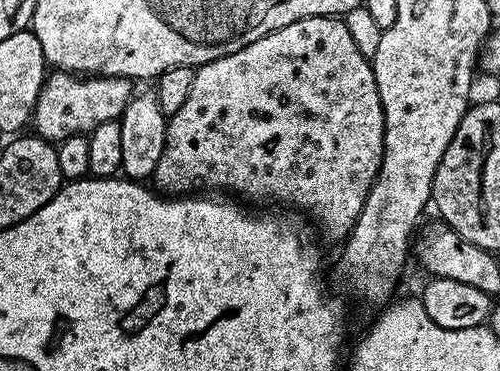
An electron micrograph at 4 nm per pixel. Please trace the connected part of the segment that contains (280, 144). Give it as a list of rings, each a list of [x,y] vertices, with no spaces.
[[[340,16],[332,17],[308,17],[307,19],[299,19],[295,23],[287,23],[287,27],[279,27],[279,31],[271,31],[267,35],[263,35],[263,39],[255,39],[255,43],[251,43],[247,47],[243,47],[239,51],[235,51],[231,55],[223,55],[219,59],[215,59],[206,65],[198,65],[195,69],[195,83],[191,83],[191,91],[187,94],[187,99],[183,103],[183,107],[179,107],[179,111],[175,111],[173,117],[168,118],[169,126],[167,127],[167,143],[163,147],[163,155],[159,159],[159,167],[155,167],[151,181],[154,186],[162,194],[165,195],[189,195],[192,189],[201,189],[197,191],[209,191],[205,189],[230,189],[233,193],[238,193],[246,202],[249,201],[274,201],[274,206],[289,207],[285,205],[294,205],[297,209],[302,209],[305,213],[310,213],[317,220],[317,225],[330,237],[338,243],[344,242],[352,233],[354,225],[357,224],[359,215],[363,211],[363,205],[367,199],[367,195],[371,191],[371,187],[375,183],[375,179],[379,175],[379,167],[383,159],[383,147],[385,146],[385,120],[383,119],[383,103],[379,99],[379,87],[375,83],[375,75],[373,74],[373,63],[370,58],[363,55],[363,51],[359,51],[359,47],[355,45],[355,39],[351,37],[351,31],[347,31],[344,20]]]

